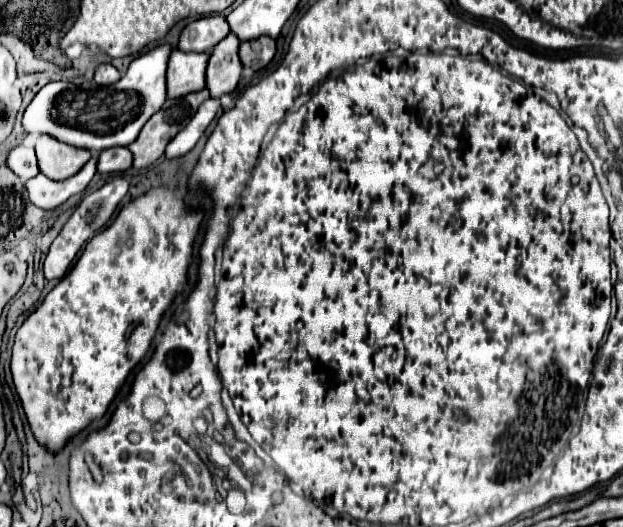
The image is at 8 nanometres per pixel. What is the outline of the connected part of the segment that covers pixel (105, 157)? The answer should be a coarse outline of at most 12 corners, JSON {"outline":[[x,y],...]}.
{"outline":[[128,148],[100,152],[98,172],[122,172],[132,166]]}

